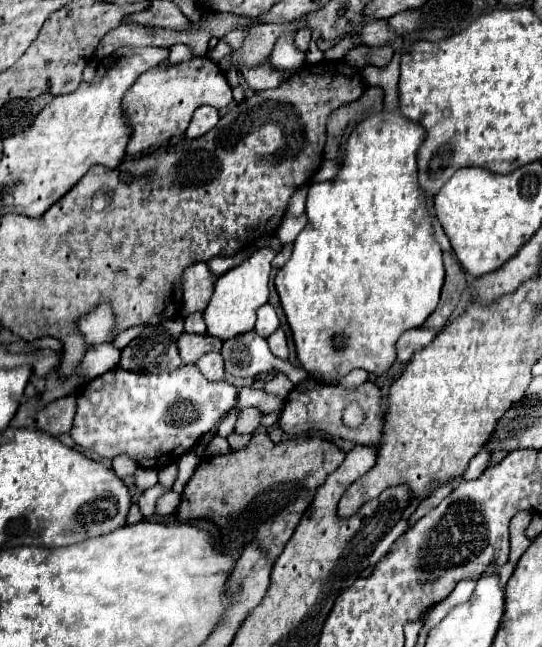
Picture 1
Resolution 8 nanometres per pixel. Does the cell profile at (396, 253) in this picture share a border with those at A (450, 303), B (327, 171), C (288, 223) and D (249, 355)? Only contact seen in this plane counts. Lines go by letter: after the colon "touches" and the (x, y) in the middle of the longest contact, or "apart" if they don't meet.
A: touches (440, 291)
B: touches (331, 178)
C: touches (302, 229)
D: touches (305, 370)

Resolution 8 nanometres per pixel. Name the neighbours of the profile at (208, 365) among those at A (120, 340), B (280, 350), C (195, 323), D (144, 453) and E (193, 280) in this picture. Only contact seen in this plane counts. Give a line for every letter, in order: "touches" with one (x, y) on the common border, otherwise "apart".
A: apart
B: apart
C: apart
D: touches (206, 377)
E: apart

